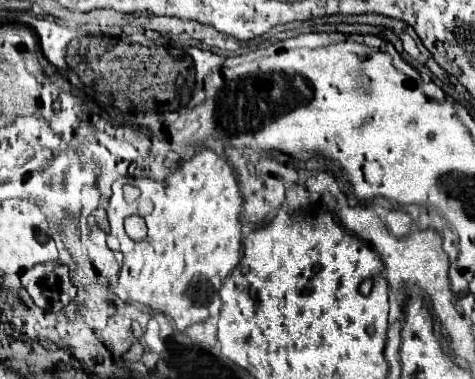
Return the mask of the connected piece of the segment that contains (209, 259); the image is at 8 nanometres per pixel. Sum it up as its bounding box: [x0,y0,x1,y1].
[108,149,242,331]

